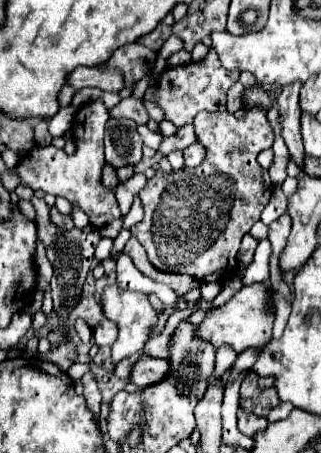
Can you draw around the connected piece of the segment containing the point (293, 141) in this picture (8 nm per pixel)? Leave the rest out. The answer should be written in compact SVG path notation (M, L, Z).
M295 82L291 86L285 86L281 96L277 98L279 106L279 124L281 124L281 136L289 148L289 154L293 162L301 168L301 162L305 162L305 150L301 142L301 108L299 108L299 88L301 84Z

